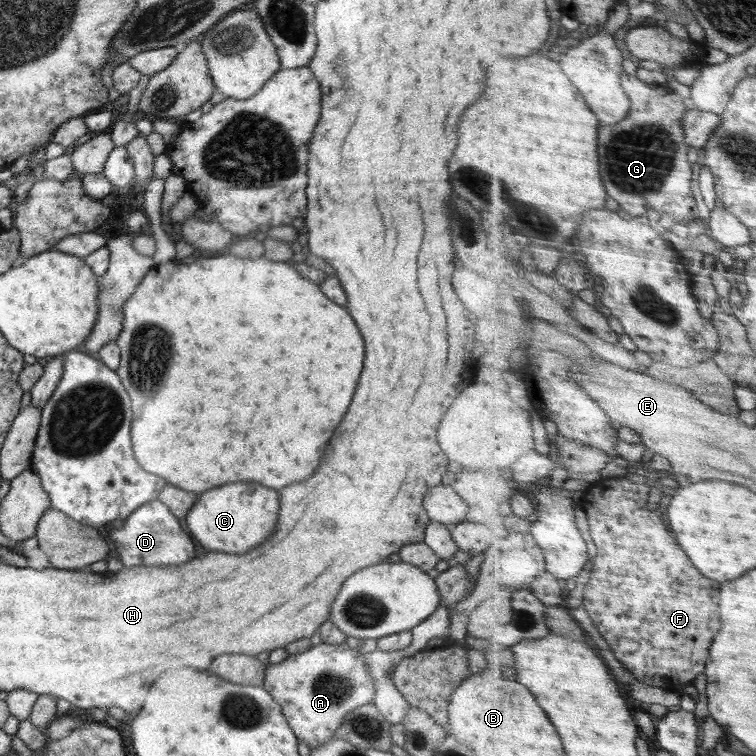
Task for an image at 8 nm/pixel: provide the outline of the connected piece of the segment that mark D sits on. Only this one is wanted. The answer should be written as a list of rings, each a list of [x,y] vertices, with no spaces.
[[[158,498],[140,506],[128,519],[108,528],[108,538],[116,545],[116,556],[124,566],[174,566],[194,558],[200,552],[192,543],[189,532],[180,526],[178,518]]]

